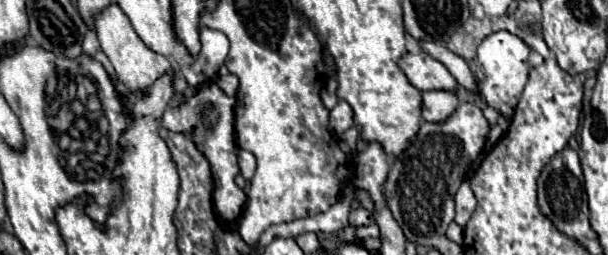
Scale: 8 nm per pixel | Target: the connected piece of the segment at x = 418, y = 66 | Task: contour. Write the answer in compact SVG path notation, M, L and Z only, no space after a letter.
M407 53L401 61L399 67L407 75L407 79L419 89L419 91L439 91L447 89L457 93L459 83L455 77L449 73L449 69L441 63L435 61L429 53Z

